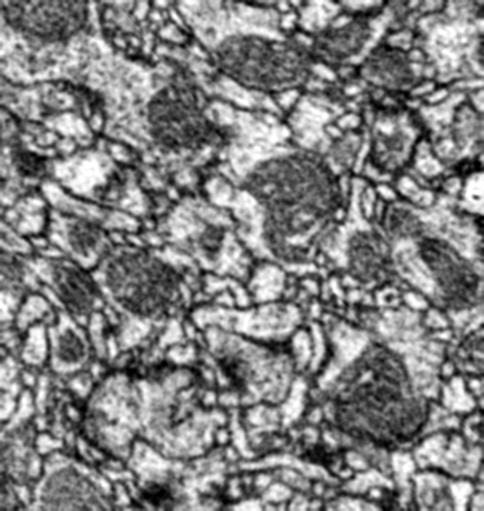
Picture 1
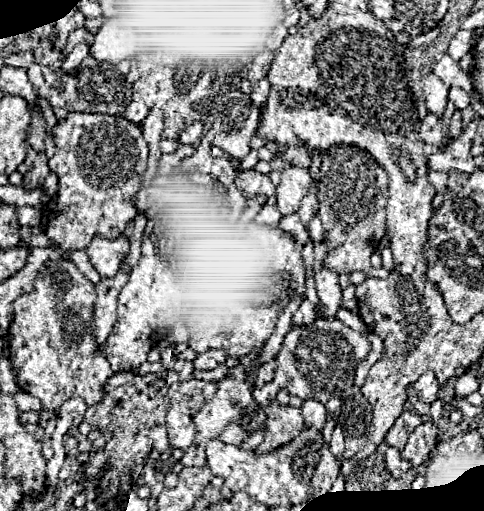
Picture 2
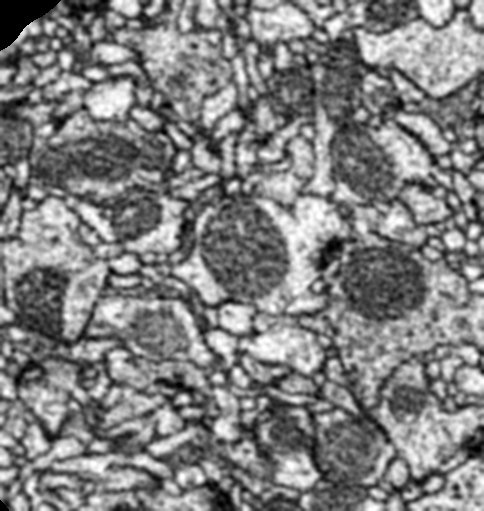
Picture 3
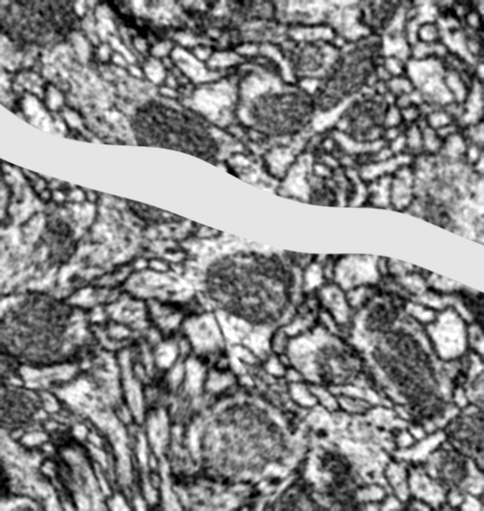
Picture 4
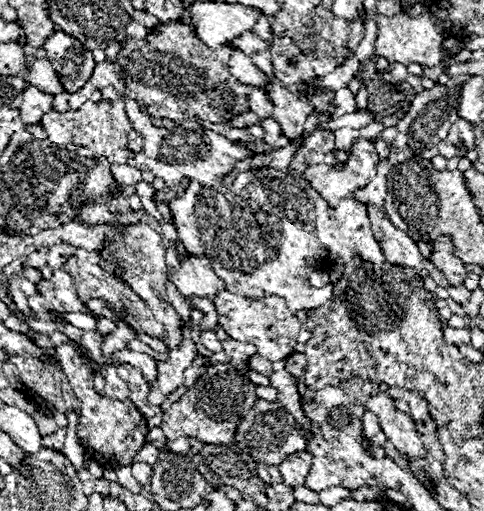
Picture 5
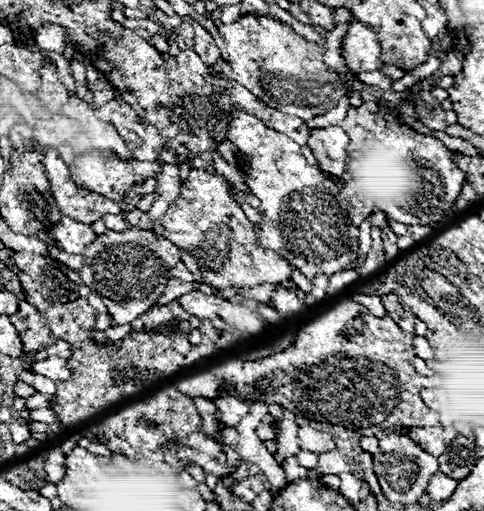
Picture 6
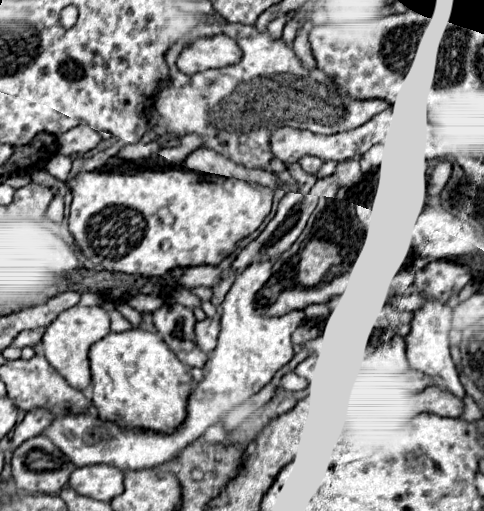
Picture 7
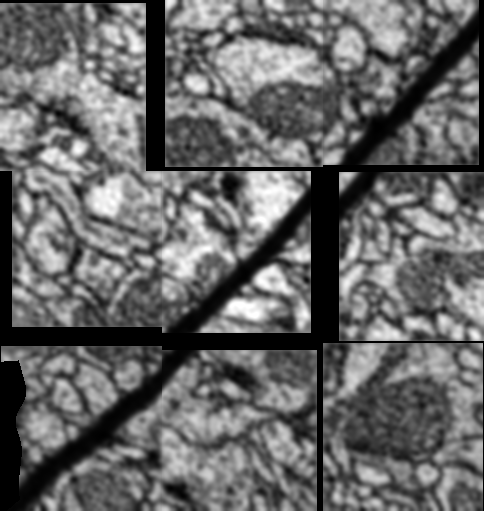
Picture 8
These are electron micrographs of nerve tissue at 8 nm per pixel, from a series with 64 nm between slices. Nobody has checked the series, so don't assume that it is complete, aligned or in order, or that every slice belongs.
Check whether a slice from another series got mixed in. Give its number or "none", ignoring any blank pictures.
7

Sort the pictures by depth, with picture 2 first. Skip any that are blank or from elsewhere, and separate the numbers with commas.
2, 6, 8, 1, 5, 3, 4

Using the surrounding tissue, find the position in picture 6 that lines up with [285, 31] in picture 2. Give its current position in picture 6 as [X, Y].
[421, 355]

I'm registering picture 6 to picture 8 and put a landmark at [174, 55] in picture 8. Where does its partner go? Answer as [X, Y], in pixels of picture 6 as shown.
[192, 22]

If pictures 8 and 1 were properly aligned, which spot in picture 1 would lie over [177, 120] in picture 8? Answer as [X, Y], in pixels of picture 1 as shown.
[170, 93]

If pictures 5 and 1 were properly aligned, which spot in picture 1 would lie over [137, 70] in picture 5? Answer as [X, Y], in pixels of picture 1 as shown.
[454, 283]

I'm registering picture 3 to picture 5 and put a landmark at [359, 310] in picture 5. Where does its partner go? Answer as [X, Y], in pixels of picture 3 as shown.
[369, 300]

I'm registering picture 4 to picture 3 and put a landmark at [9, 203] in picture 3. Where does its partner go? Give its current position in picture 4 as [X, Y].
[421, 461]

